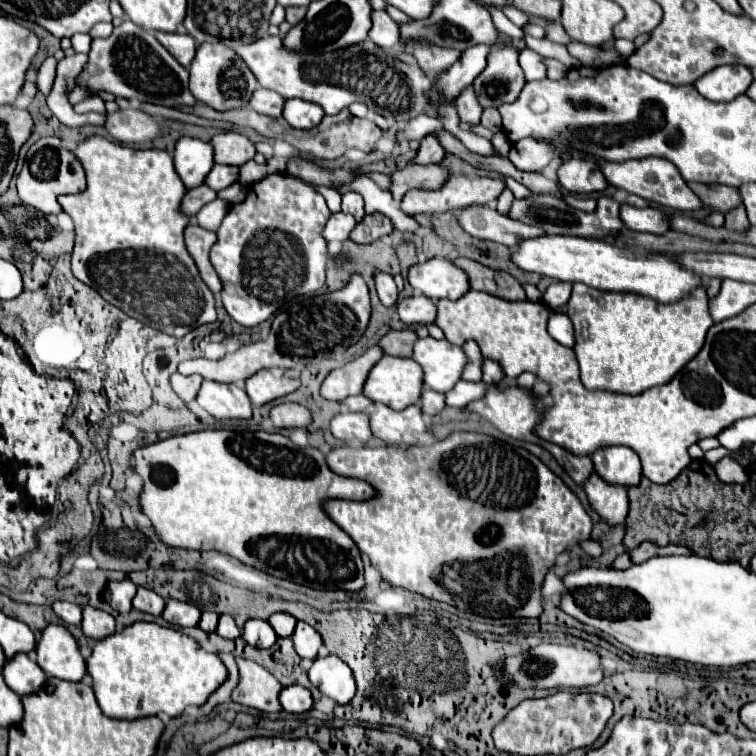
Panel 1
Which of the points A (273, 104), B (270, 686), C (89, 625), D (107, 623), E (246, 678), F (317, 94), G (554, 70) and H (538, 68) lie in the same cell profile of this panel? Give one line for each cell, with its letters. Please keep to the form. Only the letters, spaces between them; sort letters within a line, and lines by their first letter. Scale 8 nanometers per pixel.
A
B E
C D
F
G
H

